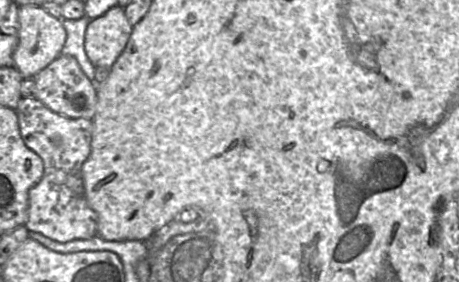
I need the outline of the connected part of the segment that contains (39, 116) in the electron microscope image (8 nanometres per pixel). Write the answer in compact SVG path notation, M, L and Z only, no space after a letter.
M22 97L16 113L25 144L41 157L44 164L42 179L29 190L26 228L61 243L98 236L97 215L86 199L82 167L91 150L93 121L86 118L70 118L56 113L37 98Z

